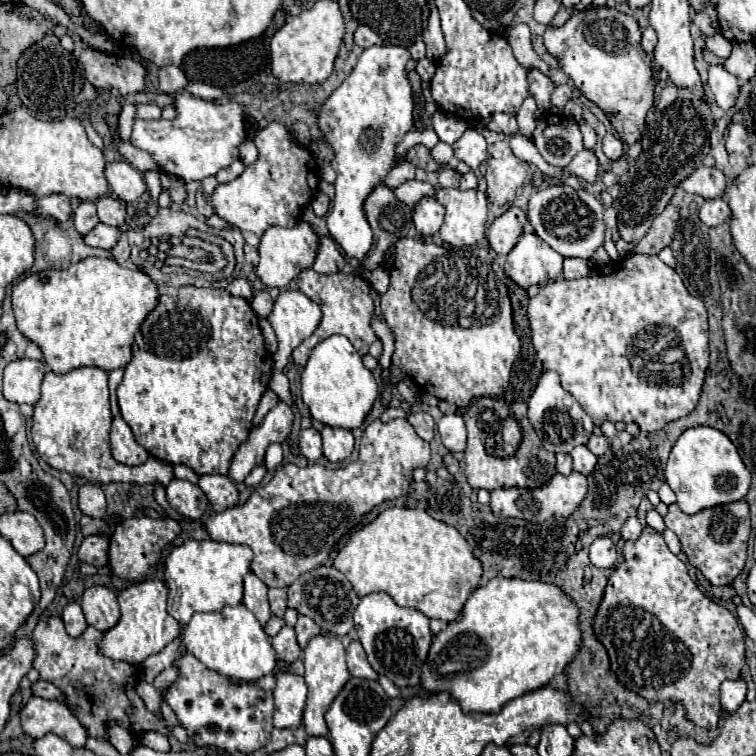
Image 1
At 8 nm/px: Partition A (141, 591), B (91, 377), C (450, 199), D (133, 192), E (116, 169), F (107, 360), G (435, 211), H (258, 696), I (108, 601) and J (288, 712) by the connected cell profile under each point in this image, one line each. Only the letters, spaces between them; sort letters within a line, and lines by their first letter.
A
B
C
D E
F
G
H
I
J

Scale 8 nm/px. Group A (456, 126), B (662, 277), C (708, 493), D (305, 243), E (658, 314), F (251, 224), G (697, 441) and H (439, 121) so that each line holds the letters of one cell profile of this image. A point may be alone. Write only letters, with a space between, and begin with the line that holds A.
A H
B E
C G
D
F

